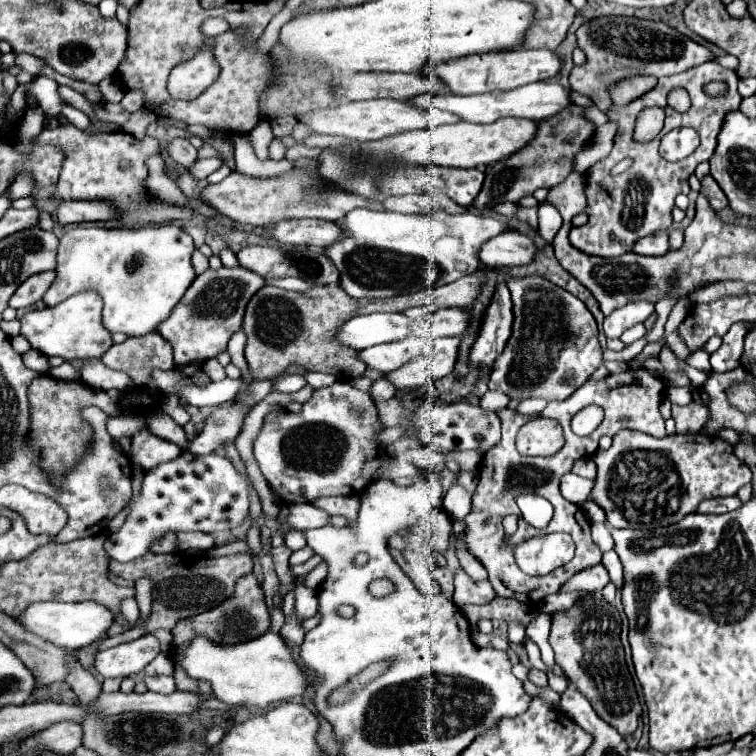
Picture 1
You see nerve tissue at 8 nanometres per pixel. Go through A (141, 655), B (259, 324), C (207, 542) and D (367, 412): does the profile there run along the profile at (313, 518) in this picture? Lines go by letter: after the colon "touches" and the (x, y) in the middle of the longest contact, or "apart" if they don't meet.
A: apart
B: apart
C: apart
D: touches (296, 502)

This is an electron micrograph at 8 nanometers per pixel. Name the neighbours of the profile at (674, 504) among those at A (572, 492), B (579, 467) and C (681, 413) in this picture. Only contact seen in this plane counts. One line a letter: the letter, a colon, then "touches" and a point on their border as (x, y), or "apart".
A: touches (591, 489)
B: touches (596, 467)
C: touches (688, 432)

